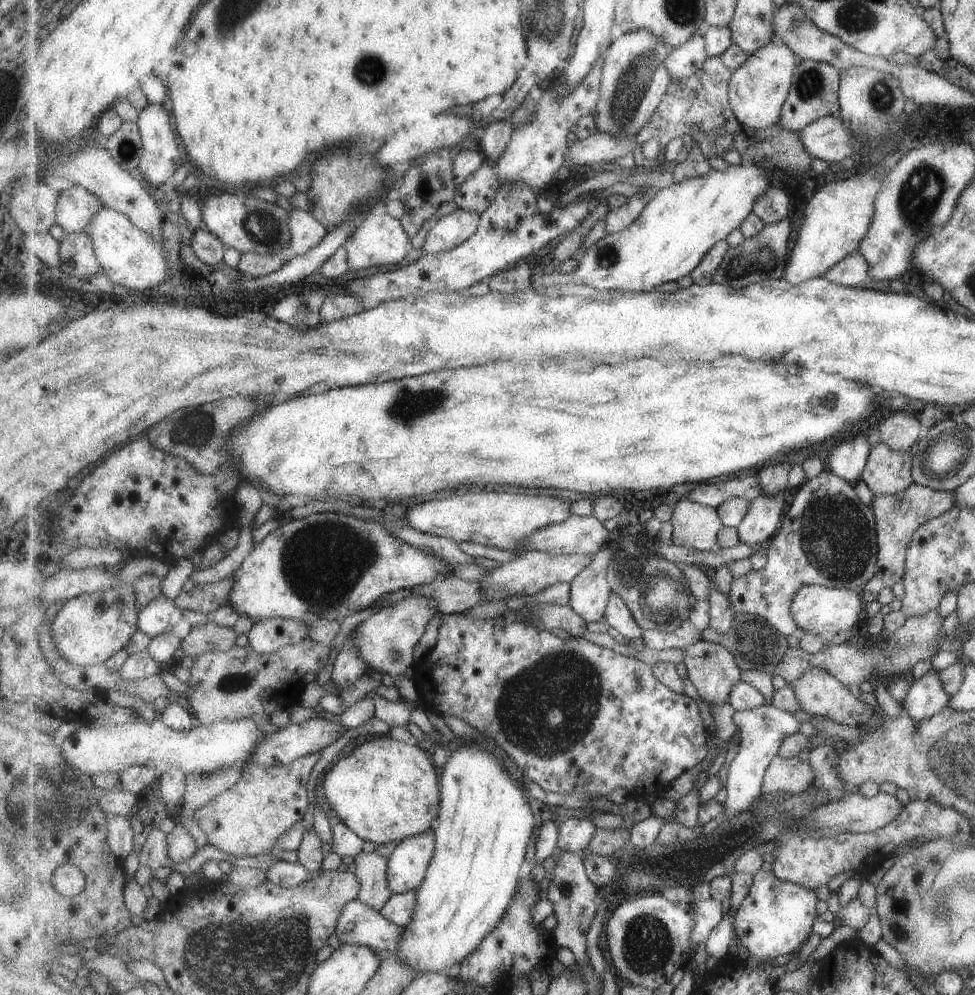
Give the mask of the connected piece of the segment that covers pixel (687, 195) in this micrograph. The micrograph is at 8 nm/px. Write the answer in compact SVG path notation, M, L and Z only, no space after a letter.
M745 161L741 164L729 165L724 170L711 169L706 175L690 178L683 182L674 182L661 189L655 198L646 204L641 216L623 230L611 233L594 244L579 262L576 271L571 274L558 273L534 274L531 282L533 287L542 285L587 285L604 291L652 291L659 284L690 275L700 264L707 252L718 242L725 240L742 224L753 212L755 203L769 188L769 172L773 170L770 164L761 166L759 163Z

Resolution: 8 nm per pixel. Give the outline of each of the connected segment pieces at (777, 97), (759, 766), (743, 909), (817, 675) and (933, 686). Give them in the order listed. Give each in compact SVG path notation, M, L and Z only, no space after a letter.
M772 40L735 71L730 80L730 103L743 126L759 130L779 122L794 80L797 57L790 46L784 42L774 44Z
M761 704L751 710L731 712L730 717L738 728L735 739L739 744L739 750L728 769L725 787L728 791L725 801L727 810L722 814L721 821L749 810L755 798L762 794L765 773L771 761L778 755L783 740L787 735L797 733L802 723L793 718L793 714L767 704Z
M760 870L736 914L736 934L739 944L748 948L758 961L767 962L783 956L797 954L811 936L811 926L817 921L818 892L815 889L777 878L773 871Z
M811 669L803 676L793 681L791 684L792 690L798 699L798 705L801 710L809 715L821 715L831 718L837 724L847 724L849 726L863 726L873 716L874 711L871 705L858 701L849 691L846 686L839 682L831 674L831 671L823 669Z
M931 667L918 679L912 680L905 702L902 703L902 708L912 721L919 722L933 716L949 700L950 696L946 693L938 672Z

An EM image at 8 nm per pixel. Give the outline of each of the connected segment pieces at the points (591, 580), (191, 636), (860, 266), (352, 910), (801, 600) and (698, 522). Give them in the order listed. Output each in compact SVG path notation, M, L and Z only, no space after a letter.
M606 548L594 555L593 562L584 568L572 582L570 605L586 622L597 622L606 616L612 595L608 579L608 566L614 561L616 551Z
M213 620L201 626L191 628L182 640L181 655L188 655L193 660L209 651L228 651L237 642L237 631L232 627L217 625Z
M855 250L847 257L843 257L837 265L831 266L824 274L832 283L846 287L862 286L869 276L868 266L864 256Z
M357 898L344 906L335 933L342 944L365 945L377 952L397 954L404 927L391 922L382 911Z
M807 585L797 593L792 604L792 613L800 630L803 630L803 634L807 632L832 637L835 633L853 628L853 624L860 619L861 608L863 608L863 601L856 592L824 587L823 585Z
M685 495L674 504L669 521L675 545L700 551L719 548L718 536L724 522L715 507L707 507Z

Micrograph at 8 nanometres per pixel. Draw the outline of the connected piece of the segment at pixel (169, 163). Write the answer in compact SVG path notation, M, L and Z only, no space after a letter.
M148 102L147 106L140 110L137 124L142 132L144 144L144 153L138 166L142 178L151 188L170 182L172 176L179 170L179 166L183 164L183 154L181 154L179 134L175 134L169 110L163 104Z

